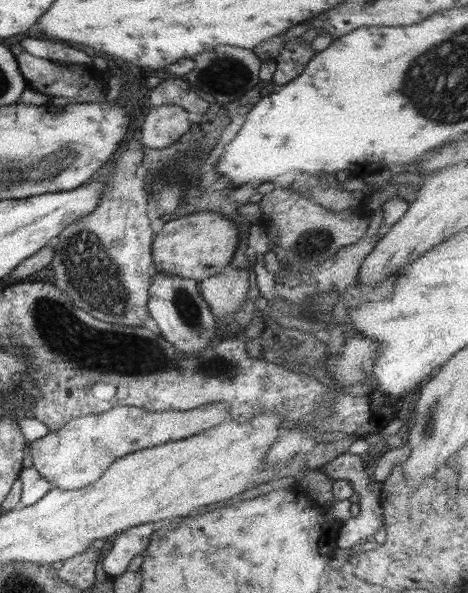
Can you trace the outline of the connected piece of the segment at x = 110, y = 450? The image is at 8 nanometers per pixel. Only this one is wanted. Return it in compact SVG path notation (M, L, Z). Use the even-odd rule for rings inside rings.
M220 402L206 403L190 411L162 412L122 405L99 414L78 416L66 423L61 430L49 432L42 439L28 444L38 474L50 483L51 488L71 491L88 488L102 477L116 459L128 453L198 435L228 421L230 417L228 407Z

